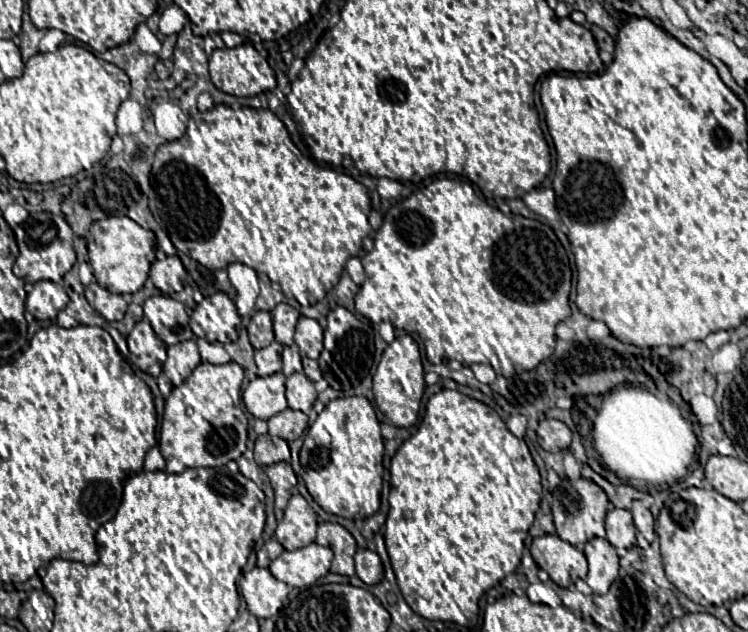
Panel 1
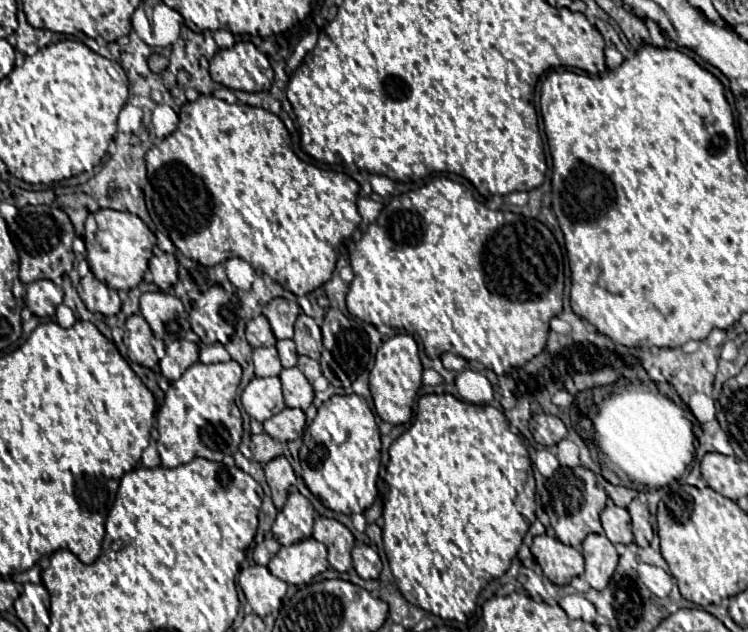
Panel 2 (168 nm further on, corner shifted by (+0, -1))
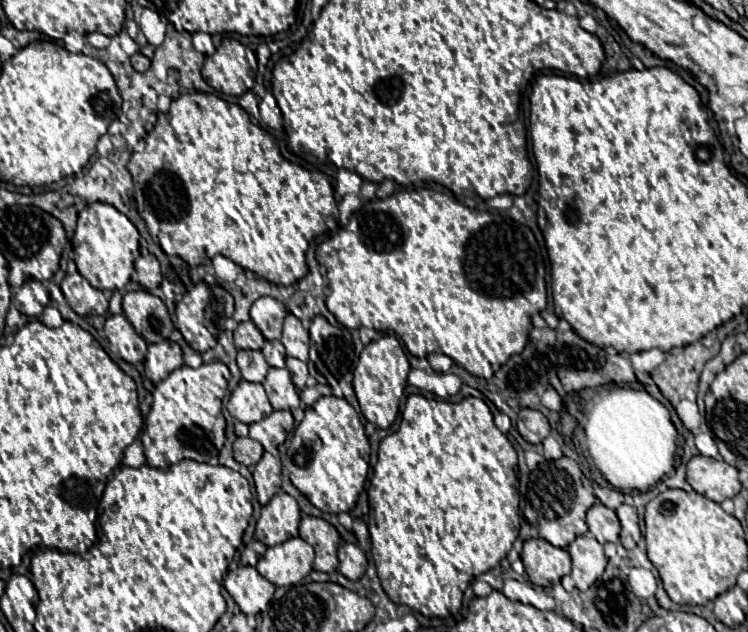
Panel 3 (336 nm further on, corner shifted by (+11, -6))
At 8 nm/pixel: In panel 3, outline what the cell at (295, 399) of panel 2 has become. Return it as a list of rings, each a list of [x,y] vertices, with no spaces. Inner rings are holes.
[[[271,368],[263,386],[275,410],[295,410],[299,406],[299,390],[291,380],[289,370]]]

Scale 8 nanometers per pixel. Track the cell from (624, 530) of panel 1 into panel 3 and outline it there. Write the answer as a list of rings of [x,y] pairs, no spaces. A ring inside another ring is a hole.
[[[601,502],[593,504],[587,512],[587,526],[589,526],[589,532],[601,542],[601,544],[607,544],[607,542],[619,542],[619,532],[621,532],[621,524],[619,524],[619,518],[613,510],[609,510],[607,506],[603,506]]]

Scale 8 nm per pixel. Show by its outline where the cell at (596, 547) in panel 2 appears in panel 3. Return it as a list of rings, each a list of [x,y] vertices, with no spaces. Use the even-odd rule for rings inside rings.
[[[577,536],[569,544],[569,554],[573,560],[571,578],[579,590],[587,590],[605,572],[607,558],[603,554],[603,546],[591,536]]]

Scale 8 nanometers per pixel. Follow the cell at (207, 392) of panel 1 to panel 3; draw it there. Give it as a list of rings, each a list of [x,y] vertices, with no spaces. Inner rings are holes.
[[[223,362],[201,364],[199,368],[181,366],[173,370],[153,392],[153,406],[147,416],[141,442],[147,464],[153,468],[167,468],[183,458],[195,462],[209,462],[219,454],[225,442],[223,396],[229,382],[229,368]]]

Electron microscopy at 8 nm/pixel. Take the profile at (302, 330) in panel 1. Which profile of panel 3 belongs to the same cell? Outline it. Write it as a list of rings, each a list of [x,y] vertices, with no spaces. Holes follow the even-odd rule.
[[[289,312],[283,324],[283,338],[281,344],[287,350],[287,356],[293,356],[301,362],[307,362],[309,356],[309,332],[303,328],[303,324]]]

